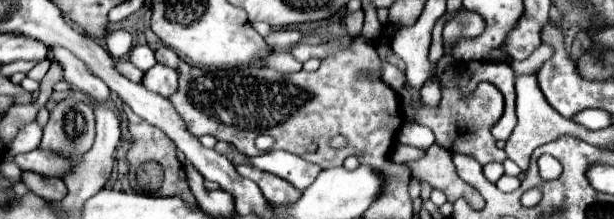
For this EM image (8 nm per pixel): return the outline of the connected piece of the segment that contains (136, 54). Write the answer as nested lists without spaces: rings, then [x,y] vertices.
[[[136,45],[136,47],[132,47],[128,59],[130,59],[138,69],[142,69],[142,71],[148,71],[148,69],[156,63],[154,51],[152,51],[148,45]]]

